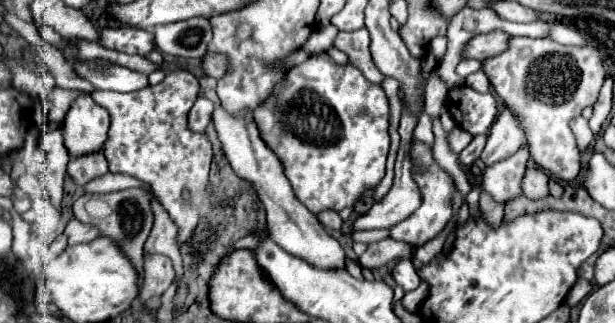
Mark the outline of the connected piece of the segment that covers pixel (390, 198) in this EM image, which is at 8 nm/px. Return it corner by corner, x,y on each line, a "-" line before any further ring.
402,110
402,120
400,120
400,150
398,150
398,158
396,158
396,176
394,176
394,184
390,188
390,192
384,196
382,202
372,204
372,208
358,216
354,222
354,230
374,230
374,228
392,228
398,222
402,222
404,218
408,218
420,204
422,204
422,196
420,196
420,188
416,186
416,182
412,180
412,158
410,158
410,144
412,144
412,132
416,128
416,122
412,122
412,114
408,114
406,110

